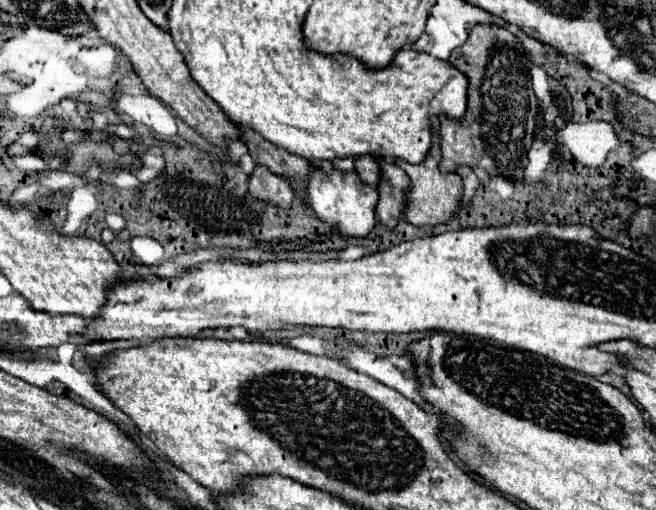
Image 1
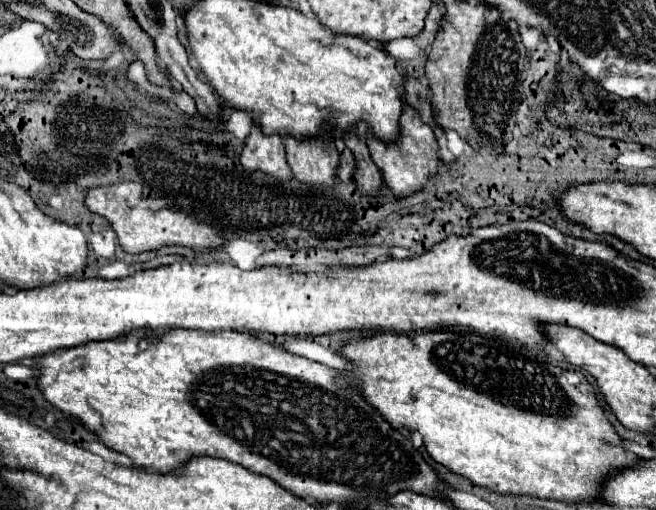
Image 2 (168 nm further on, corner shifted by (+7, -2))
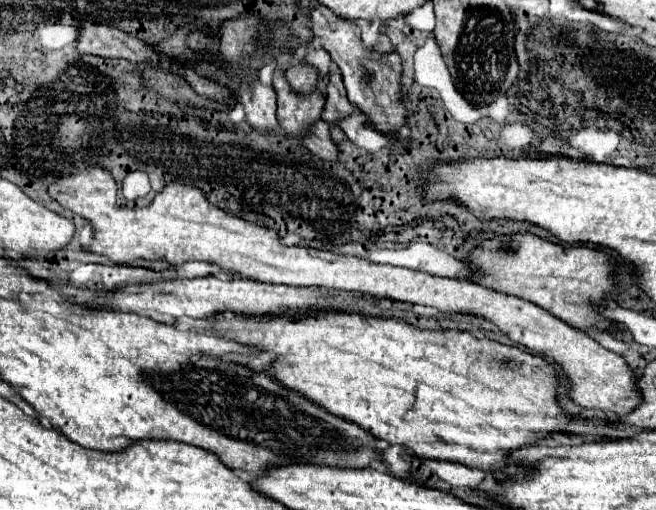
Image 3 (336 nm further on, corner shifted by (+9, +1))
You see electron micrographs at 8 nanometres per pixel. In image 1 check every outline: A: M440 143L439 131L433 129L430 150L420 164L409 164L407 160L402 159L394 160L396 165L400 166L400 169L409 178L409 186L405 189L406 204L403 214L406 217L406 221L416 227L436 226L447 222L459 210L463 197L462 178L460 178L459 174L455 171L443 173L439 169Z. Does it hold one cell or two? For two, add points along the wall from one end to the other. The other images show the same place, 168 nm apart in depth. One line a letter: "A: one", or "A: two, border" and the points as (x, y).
A: one

